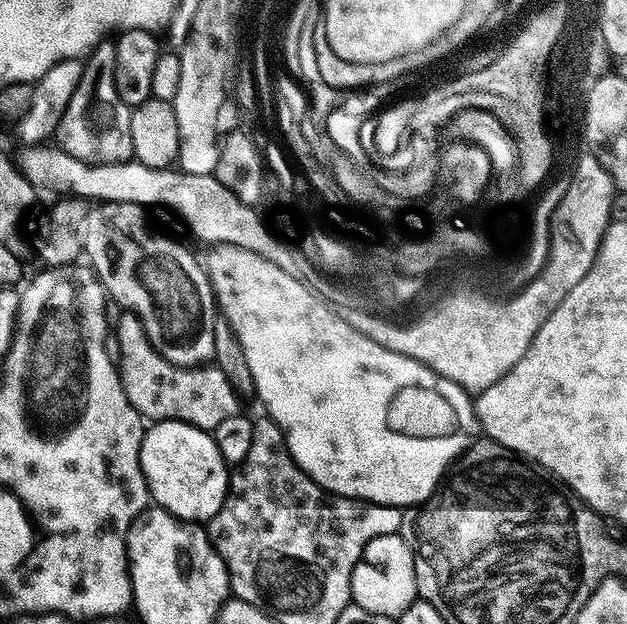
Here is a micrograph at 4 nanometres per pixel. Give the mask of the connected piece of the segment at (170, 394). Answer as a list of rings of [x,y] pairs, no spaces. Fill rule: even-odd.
[[[126,312],[120,313],[119,323],[114,323],[115,342],[119,345],[119,358],[117,354],[117,369],[119,378],[123,381],[125,396],[137,408],[137,412],[147,420],[174,420],[177,422],[187,422],[190,426],[195,426],[198,430],[213,432],[221,420],[226,420],[229,416],[240,413],[241,398],[231,387],[230,380],[219,370],[215,364],[208,364],[198,368],[184,368],[174,366],[169,360],[161,356],[153,348],[153,344],[145,336],[145,328],[141,320],[135,314]]]

